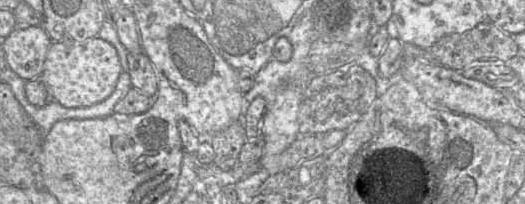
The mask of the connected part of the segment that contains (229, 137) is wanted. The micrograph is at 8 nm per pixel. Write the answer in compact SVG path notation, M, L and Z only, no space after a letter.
M242 119L219 133L202 138L209 138L215 153L213 165L223 171L231 170L237 164L241 148L247 140Z

